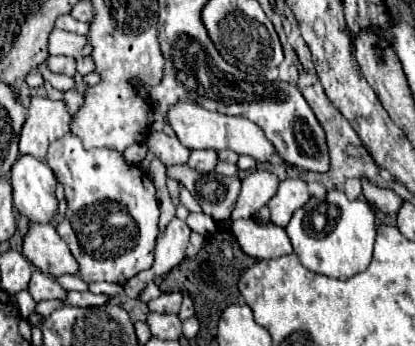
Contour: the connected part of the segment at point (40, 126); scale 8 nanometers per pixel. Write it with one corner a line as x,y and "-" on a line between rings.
35,95
27,111
27,121
21,131
19,151
21,155
35,155
45,161
47,147
51,141
63,137
69,131
71,113
65,101
53,101
49,97

